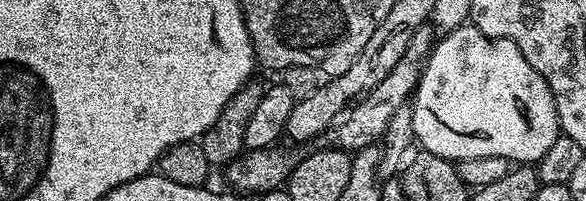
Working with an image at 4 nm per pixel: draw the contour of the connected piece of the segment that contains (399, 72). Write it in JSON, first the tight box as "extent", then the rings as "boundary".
{"extent":[322,23,433,151],"boundary":[[[428,23],[420,25],[418,31],[414,31],[414,35],[410,35],[410,43],[406,43],[406,51],[402,51],[402,59],[398,59],[398,63],[394,63],[394,71],[390,71],[390,75],[386,75],[386,79],[382,79],[382,83],[378,83],[378,87],[374,87],[374,91],[370,91],[351,106],[343,120],[322,134],[323,144],[333,149],[355,151],[379,142],[387,130],[391,116],[399,108],[404,107],[415,94],[428,57],[432,54],[433,44],[433,26]]]}

